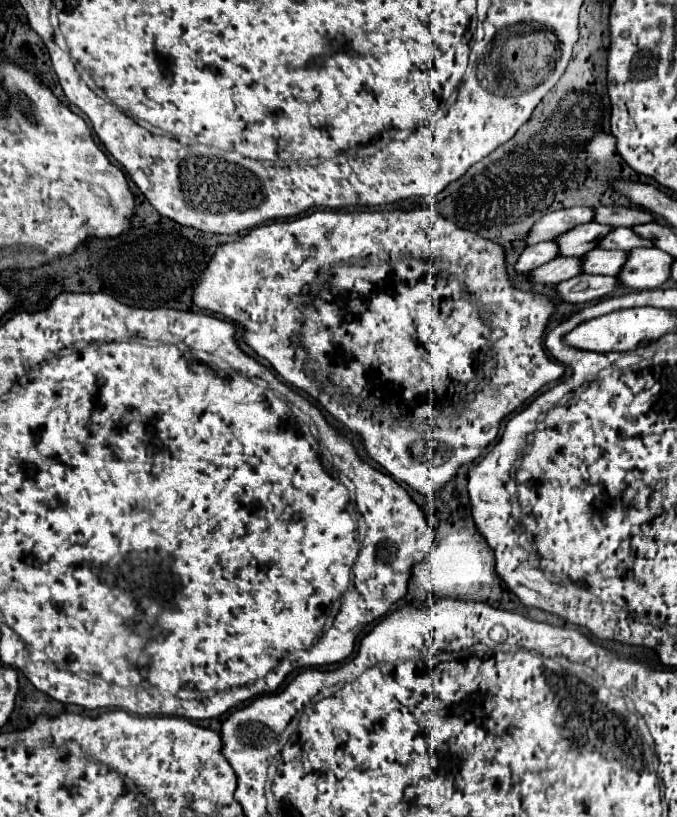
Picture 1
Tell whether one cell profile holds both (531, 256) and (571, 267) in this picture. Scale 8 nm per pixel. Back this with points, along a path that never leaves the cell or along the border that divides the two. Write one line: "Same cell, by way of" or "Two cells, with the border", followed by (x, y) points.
Two cells, with the border (527, 275), (528, 273), (531, 273), (535, 268), (538, 268), (539, 266), (546, 264), (548, 261), (554, 260), (558, 255)

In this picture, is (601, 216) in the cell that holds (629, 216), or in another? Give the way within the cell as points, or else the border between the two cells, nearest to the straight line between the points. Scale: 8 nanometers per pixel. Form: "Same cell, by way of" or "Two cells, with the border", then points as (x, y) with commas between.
Same cell, by way of (623, 218)

